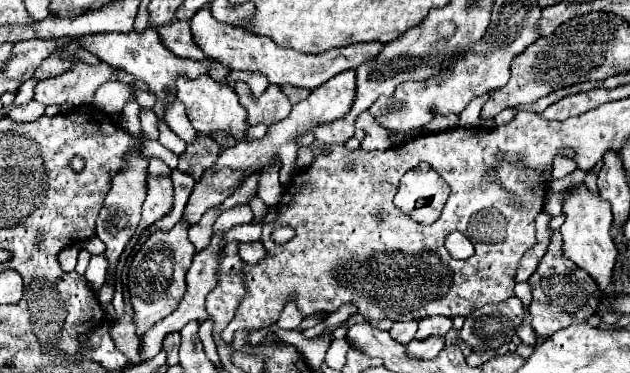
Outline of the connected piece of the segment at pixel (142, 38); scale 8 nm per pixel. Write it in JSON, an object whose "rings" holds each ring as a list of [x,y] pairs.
{"rings":[[[146,28],[144,32],[132,30],[132,32],[126,32],[126,34],[118,34],[118,32],[90,34],[90,36],[80,36],[78,42],[82,42],[82,48],[96,54],[102,62],[106,62],[110,66],[120,66],[122,70],[130,72],[138,80],[146,82],[148,92],[158,98],[156,108],[154,108],[154,114],[158,116],[158,120],[164,120],[164,98],[166,98],[168,90],[176,88],[178,76],[198,78],[200,74],[206,74],[206,68],[200,62],[180,62],[180,60],[176,60],[176,56],[170,54],[170,50],[166,50],[166,46],[162,46],[162,40],[158,38],[158,32],[154,28]]]}

